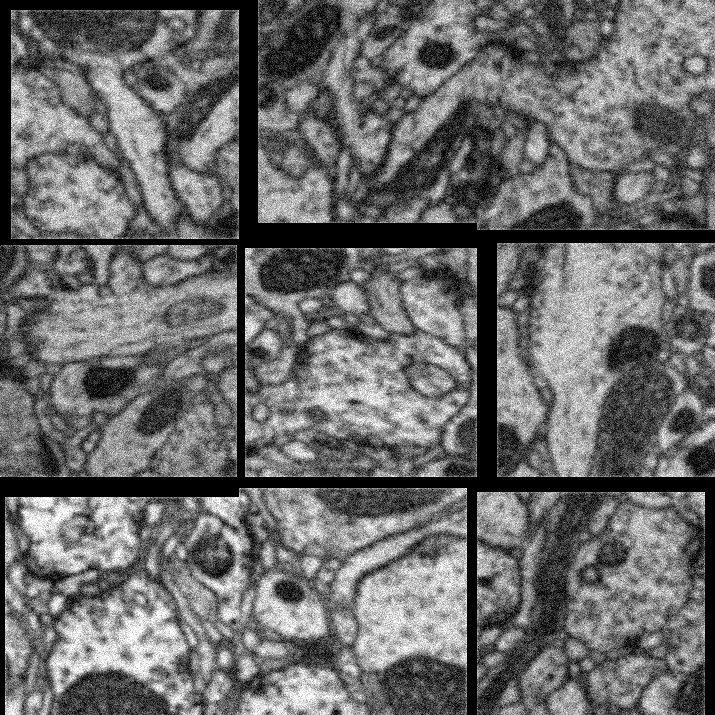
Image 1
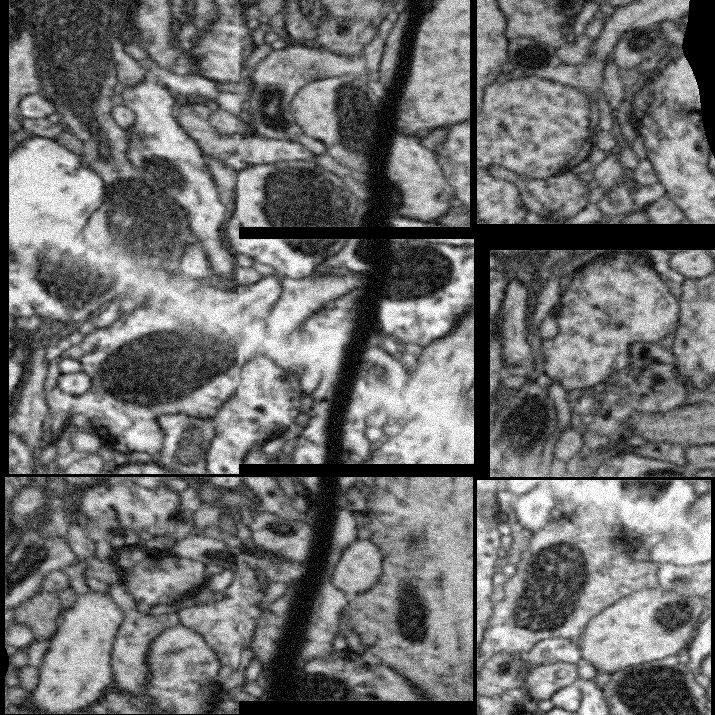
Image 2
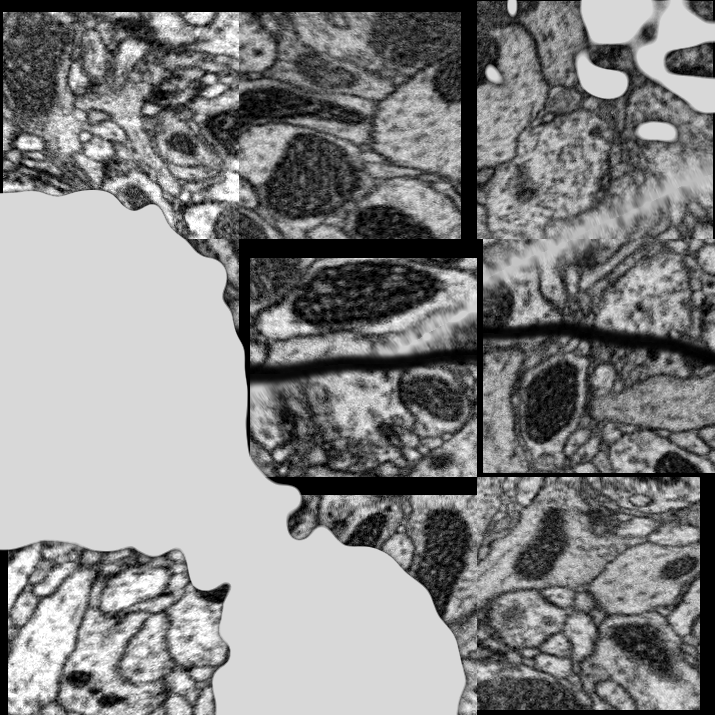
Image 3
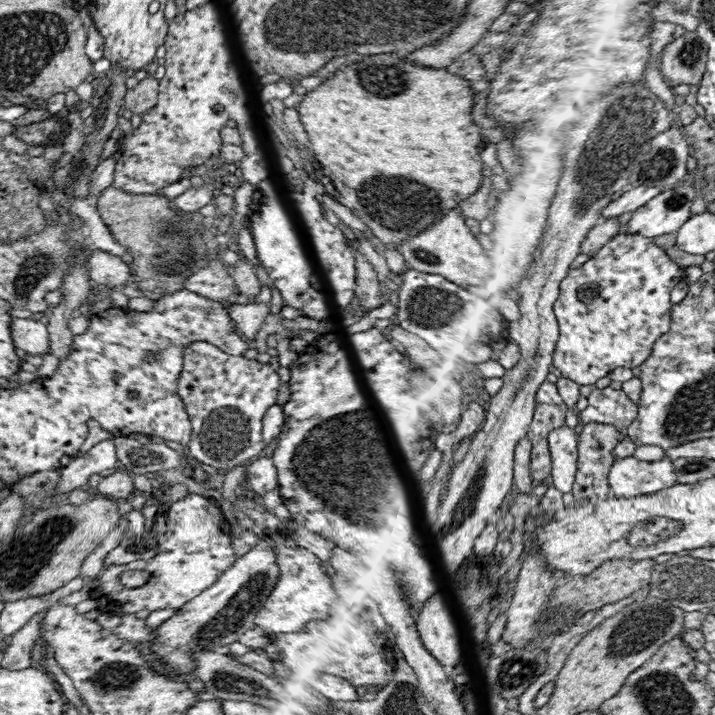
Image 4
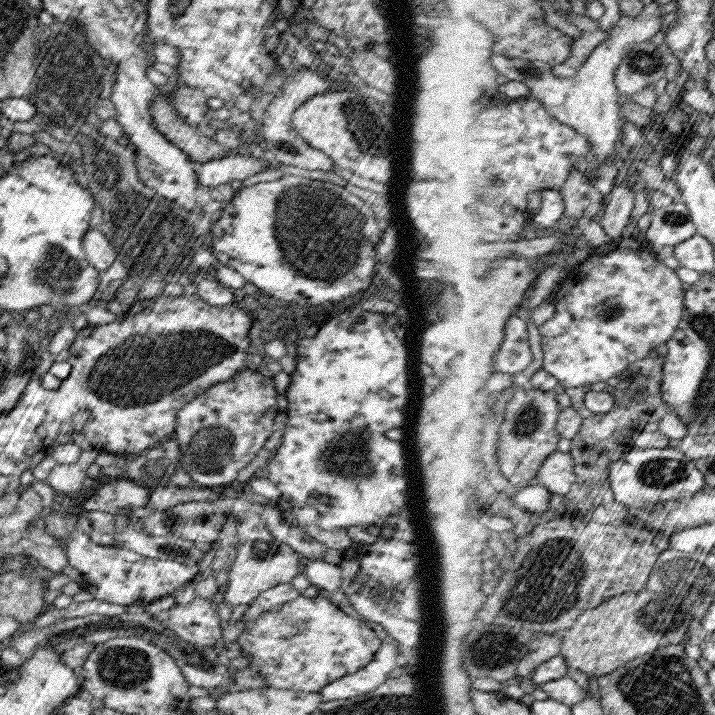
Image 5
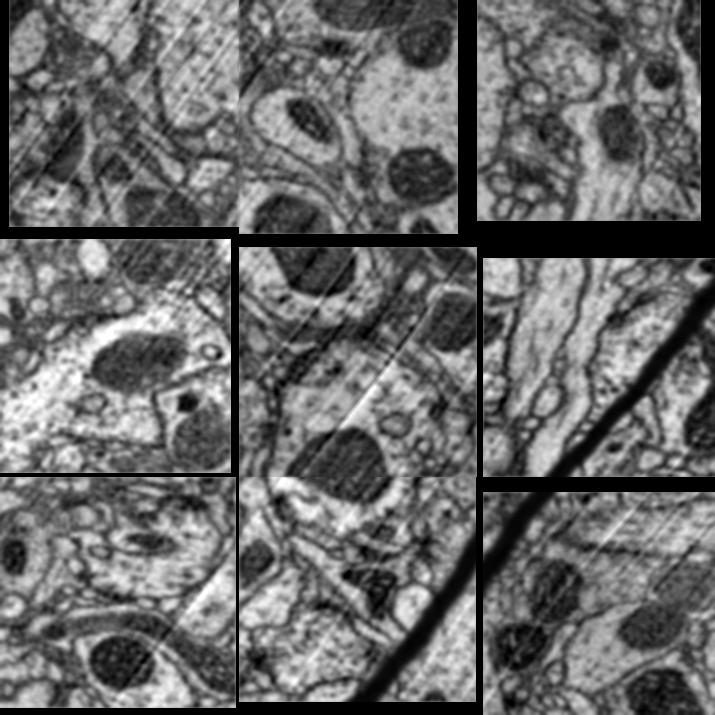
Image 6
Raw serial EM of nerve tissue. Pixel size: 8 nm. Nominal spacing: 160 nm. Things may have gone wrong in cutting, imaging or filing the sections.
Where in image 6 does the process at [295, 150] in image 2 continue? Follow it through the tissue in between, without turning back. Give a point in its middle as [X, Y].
[202, 171]

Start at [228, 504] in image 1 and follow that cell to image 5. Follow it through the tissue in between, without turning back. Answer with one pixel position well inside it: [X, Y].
[423, 220]

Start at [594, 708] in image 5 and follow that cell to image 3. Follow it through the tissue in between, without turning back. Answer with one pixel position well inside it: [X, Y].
[581, 631]

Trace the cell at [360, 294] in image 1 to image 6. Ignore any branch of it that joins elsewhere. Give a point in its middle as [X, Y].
[92, 254]

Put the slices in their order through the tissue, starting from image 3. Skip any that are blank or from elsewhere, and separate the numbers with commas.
3, 2, 5, 6, 4, 1

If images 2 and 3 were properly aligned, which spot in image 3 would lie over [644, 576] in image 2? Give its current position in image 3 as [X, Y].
[633, 544]

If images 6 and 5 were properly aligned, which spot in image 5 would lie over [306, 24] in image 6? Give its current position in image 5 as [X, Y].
[355, 28]

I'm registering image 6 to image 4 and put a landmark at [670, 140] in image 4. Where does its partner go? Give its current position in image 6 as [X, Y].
[667, 172]

